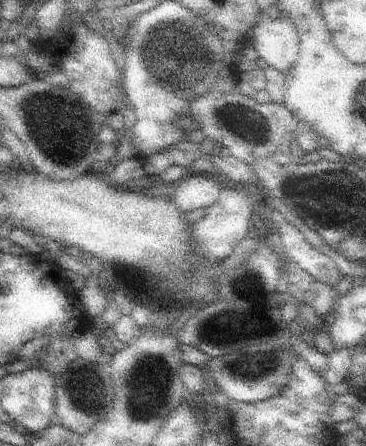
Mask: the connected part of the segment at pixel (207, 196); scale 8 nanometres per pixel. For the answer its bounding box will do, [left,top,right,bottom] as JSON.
[172,172,222,211]

